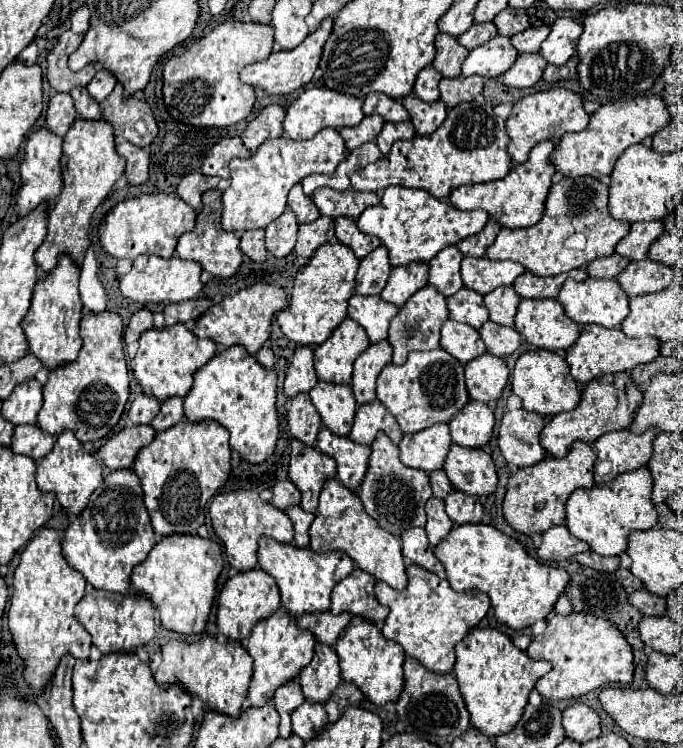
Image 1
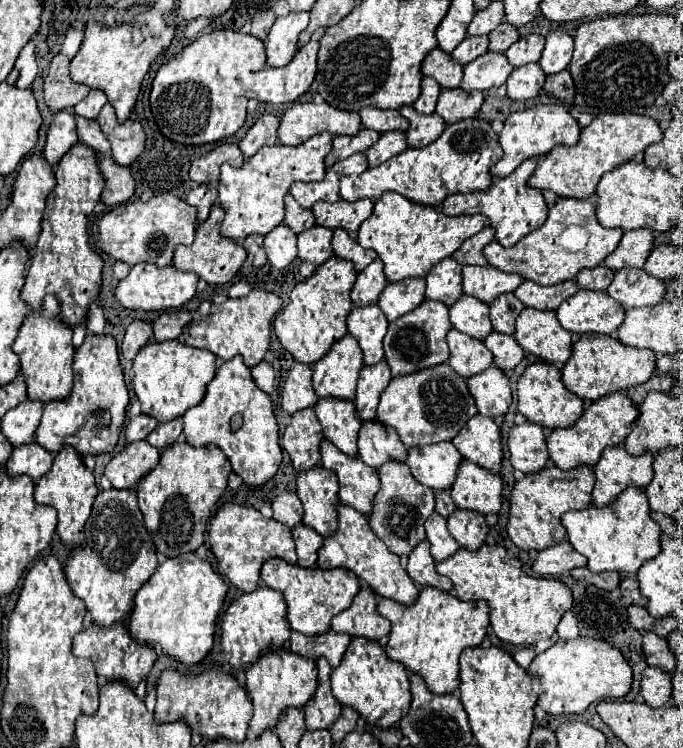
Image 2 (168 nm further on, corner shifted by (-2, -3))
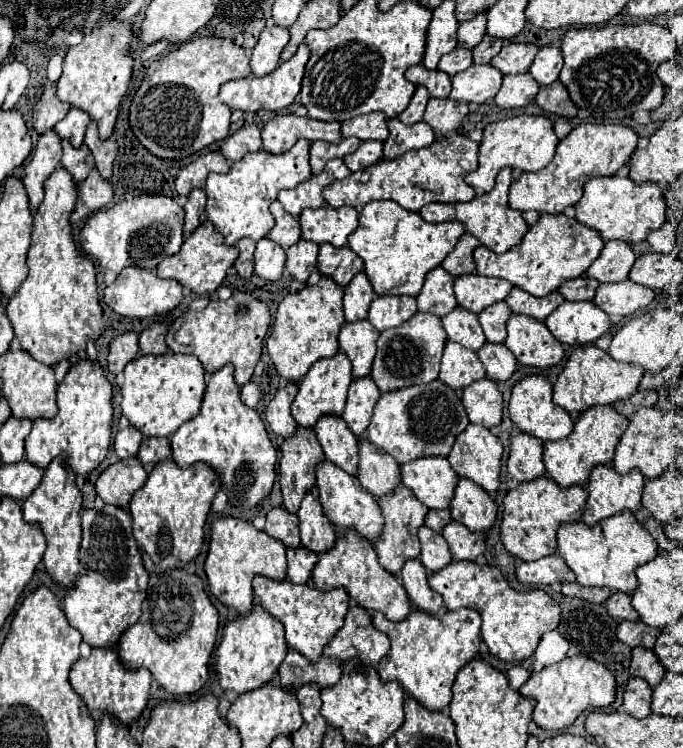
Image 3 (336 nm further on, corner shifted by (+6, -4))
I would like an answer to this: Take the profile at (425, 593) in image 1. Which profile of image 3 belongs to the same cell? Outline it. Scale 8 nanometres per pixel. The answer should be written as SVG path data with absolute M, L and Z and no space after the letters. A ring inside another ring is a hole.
M414 609L404 621L386 621L382 613L372 613L372 623L390 639L388 655L376 665L382 681L398 681L422 707L442 711L452 701L452 685L456 673L478 655L482 643L480 617L474 609L446 611L438 617L426 617Z

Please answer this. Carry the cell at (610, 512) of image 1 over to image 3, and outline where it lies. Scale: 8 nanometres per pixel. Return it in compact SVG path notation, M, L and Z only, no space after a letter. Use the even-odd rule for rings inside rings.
M618 513L608 517L602 525L590 529L586 523L570 523L558 529L558 553L576 575L576 581L584 587L610 587L632 595L638 587L636 567L648 563L658 545L650 533L636 521L634 513Z

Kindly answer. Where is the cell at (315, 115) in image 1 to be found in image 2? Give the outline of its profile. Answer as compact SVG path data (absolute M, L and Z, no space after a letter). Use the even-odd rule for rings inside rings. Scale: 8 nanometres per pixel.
M294 102L282 116L278 138L286 146L298 146L320 132L356 134L360 130L358 112L338 110L326 102Z

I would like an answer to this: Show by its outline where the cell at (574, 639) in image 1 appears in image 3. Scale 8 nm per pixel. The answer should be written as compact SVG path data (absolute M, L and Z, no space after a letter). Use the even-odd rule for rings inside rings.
M574 655L570 659L562 659L550 667L544 667L540 673L534 673L520 689L522 697L536 699L534 721L542 729L566 729L576 717L586 709L604 709L614 703L616 695L616 679L614 675L594 659L586 655Z

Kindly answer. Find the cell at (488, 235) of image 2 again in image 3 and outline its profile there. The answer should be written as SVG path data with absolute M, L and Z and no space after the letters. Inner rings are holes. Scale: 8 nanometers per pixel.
M464 233L454 251L444 259L442 267L452 275L452 277L458 277L458 275L470 275L470 273L476 273L476 263L474 263L474 257L472 257L472 251L480 245L480 241L476 237L470 237L468 233Z

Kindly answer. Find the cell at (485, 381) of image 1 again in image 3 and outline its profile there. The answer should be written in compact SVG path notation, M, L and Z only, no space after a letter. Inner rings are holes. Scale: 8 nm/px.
M490 379L468 385L462 393L462 405L470 423L490 429L494 425L500 425L502 421L502 393L498 391L498 385Z

